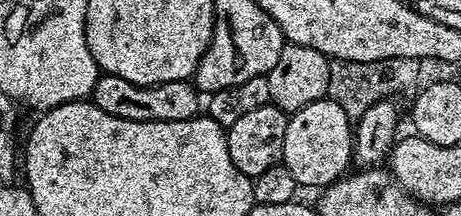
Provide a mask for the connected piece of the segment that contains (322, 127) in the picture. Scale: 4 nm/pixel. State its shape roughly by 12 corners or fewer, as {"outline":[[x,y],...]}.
{"outline":[[324,98],[287,118],[280,162],[299,188],[351,170],[352,120]]}

